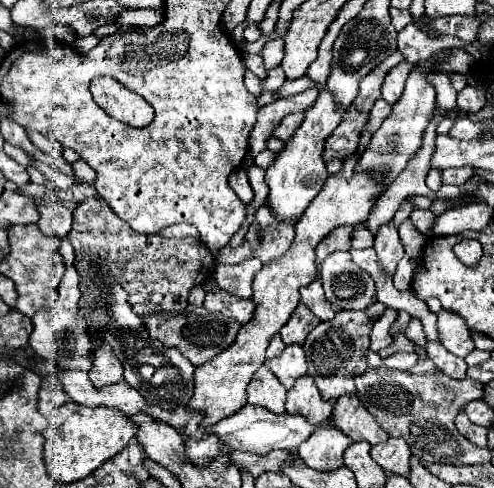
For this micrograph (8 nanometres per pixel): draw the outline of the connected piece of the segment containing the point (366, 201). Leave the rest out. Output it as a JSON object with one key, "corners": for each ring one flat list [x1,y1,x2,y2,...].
{"corners":[[356,157,344,159,342,171,336,175,330,175,326,179,320,193,314,197,314,201,308,205,308,209,302,213,300,221,296,223,296,237,294,237,290,249,282,257,266,263,254,275,252,301,254,301,256,309,254,309,252,319,238,329,234,343,228,349,224,349,222,353,218,353,214,359,196,367,196,371,194,371,196,393,186,407,194,409,194,411,202,411,202,415,204,415,204,419,200,423,202,429,210,427,212,423,218,423,224,417,234,415,248,403,246,387,248,387,252,375,264,363,266,347,268,347,272,335,276,335,280,331,280,327,290,319,292,311,296,309,296,305,300,301,300,293,298,293,300,285,310,283,318,275,318,269,314,263,314,249,316,249,318,241,322,241,324,235,328,235,332,229,336,229,340,225,356,225,356,223,364,223,368,219,368,215,374,207,372,201,380,195,382,187,376,185,368,173,354,173,356,161,358,161]]}

